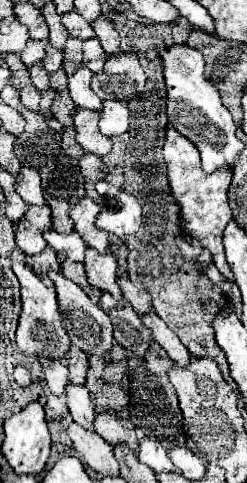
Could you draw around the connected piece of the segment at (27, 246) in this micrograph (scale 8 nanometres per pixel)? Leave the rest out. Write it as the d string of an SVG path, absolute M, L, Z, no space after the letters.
M30 205L24 217L16 223L16 245L22 249L26 255L38 255L44 247L46 241L42 237L42 231L52 227L52 217L50 217L50 207L34 207Z

